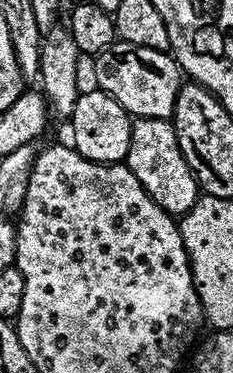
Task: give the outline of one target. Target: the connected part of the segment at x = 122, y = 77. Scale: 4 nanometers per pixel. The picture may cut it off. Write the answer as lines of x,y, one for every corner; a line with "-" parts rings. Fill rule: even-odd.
118,40
109,50
95,55
94,62
95,85
114,100
118,100
118,104
122,104
122,108
127,110
129,115
136,118
171,119
182,85
182,71
171,53

